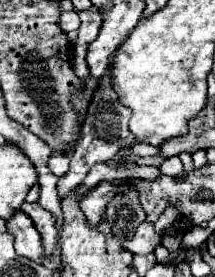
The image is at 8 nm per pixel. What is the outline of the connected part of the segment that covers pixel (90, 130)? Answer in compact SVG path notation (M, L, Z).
M110 63L106 73L104 73L104 77L100 79L100 85L94 89L94 95L90 99L90 105L88 105L88 111L86 111L86 119L84 119L84 137L80 137L80 141L74 147L74 153L72 153L72 159L70 159L70 169L68 169L66 175L58 177L56 189L58 189L60 197L64 197L64 193L70 193L74 187L78 187L84 181L84 177L88 175L88 171L96 163L110 161L122 149L126 137L130 135L130 129L128 129L130 115L132 115L132 109L122 105L118 93L114 91L114 85L112 85L112 63Z

